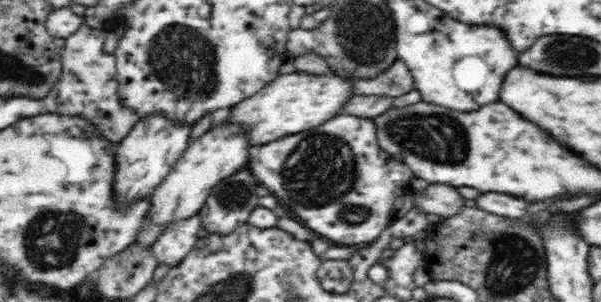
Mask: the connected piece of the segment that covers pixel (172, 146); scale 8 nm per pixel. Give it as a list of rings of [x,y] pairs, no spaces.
[[[151,115],[140,118],[129,134],[116,146],[114,195],[118,204],[131,204],[153,194],[159,183],[171,172],[175,162],[190,143],[191,126]]]

